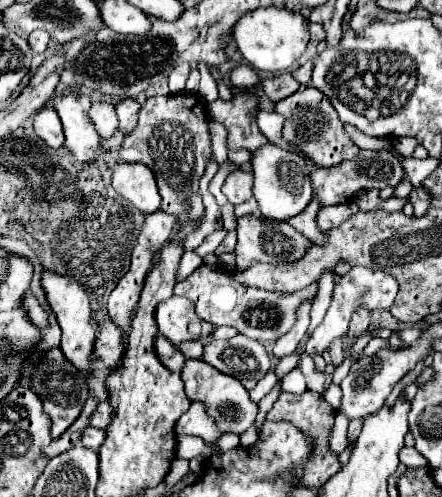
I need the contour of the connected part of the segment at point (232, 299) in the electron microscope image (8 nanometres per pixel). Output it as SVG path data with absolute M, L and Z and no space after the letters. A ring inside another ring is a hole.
M201 264L189 278L175 284L175 294L189 298L195 304L199 318L211 322L213 326L233 326L239 330L239 334L265 342L275 342L277 338L287 334L295 324L295 310L307 296L315 296L315 292L317 292L317 282L295 294L243 288L241 284L235 284L229 272L223 270L221 266L217 270L211 270L205 268L205 264Z

